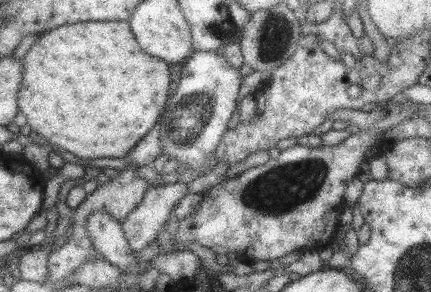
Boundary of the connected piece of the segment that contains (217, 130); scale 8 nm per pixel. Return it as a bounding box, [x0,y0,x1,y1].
[161,50,242,170]

